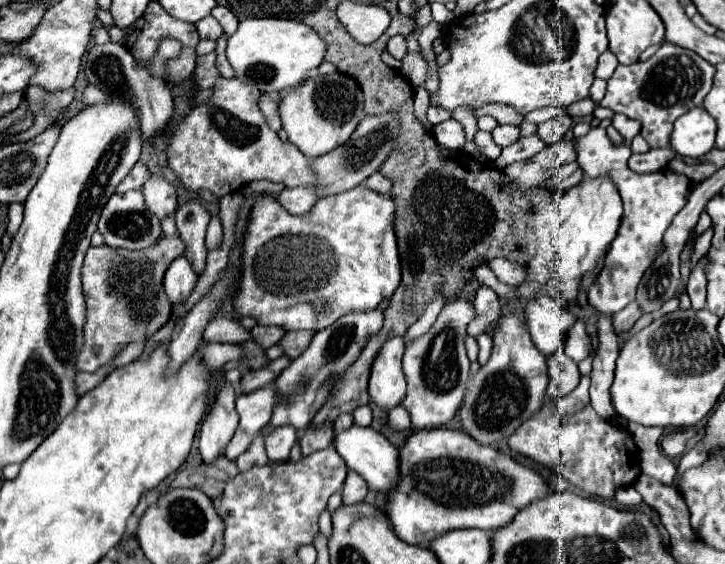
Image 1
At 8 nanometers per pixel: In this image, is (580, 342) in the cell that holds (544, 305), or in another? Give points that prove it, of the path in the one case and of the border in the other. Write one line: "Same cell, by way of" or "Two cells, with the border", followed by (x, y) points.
Two cells, with the border (562, 349), (565, 343), (565, 338), (568, 336), (569, 328), (572, 328), (572, 325), (576, 323), (578, 319)

